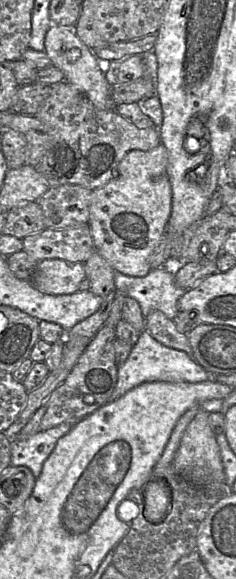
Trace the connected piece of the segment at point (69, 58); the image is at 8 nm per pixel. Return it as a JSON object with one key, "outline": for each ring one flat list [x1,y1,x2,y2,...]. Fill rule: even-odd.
{"outline":[[50,26,45,36,45,52,51,64,63,72,65,80,82,91,95,107,106,110,117,106,111,98,111,85,105,77,105,66,77,37,74,26]]}

